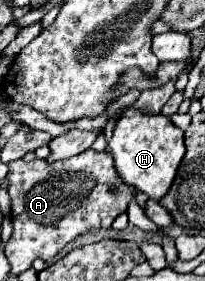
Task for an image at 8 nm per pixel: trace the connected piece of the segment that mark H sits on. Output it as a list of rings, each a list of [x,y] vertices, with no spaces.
[[[131,109],[119,117],[109,141],[109,149],[123,183],[135,187],[139,193],[145,193],[153,201],[161,201],[175,181],[179,163],[185,155],[185,141],[183,131],[177,129],[169,117]]]

